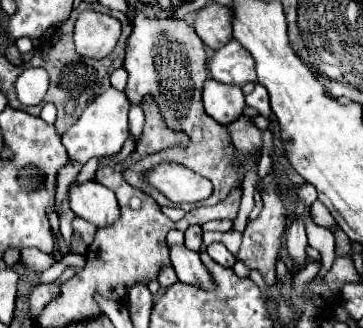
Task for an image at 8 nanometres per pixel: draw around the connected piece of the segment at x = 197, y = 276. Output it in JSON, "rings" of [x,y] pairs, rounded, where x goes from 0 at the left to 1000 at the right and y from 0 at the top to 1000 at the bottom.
{"rings":[[[471,753],[471,808],[499,863],[543,869],[565,887],[592,887],[592,851],[548,790],[543,765],[515,753]]]}

